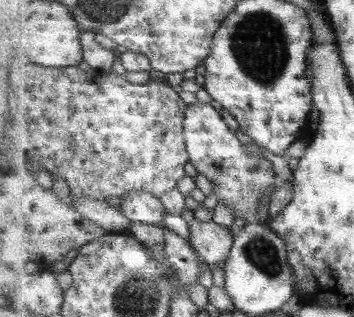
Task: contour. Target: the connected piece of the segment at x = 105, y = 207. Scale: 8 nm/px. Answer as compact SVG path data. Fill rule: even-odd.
M70 196L68 202L73 204L79 212L101 227L104 227L109 233L131 233L132 219L126 218L124 213L109 205L107 201L101 199L74 199Z

